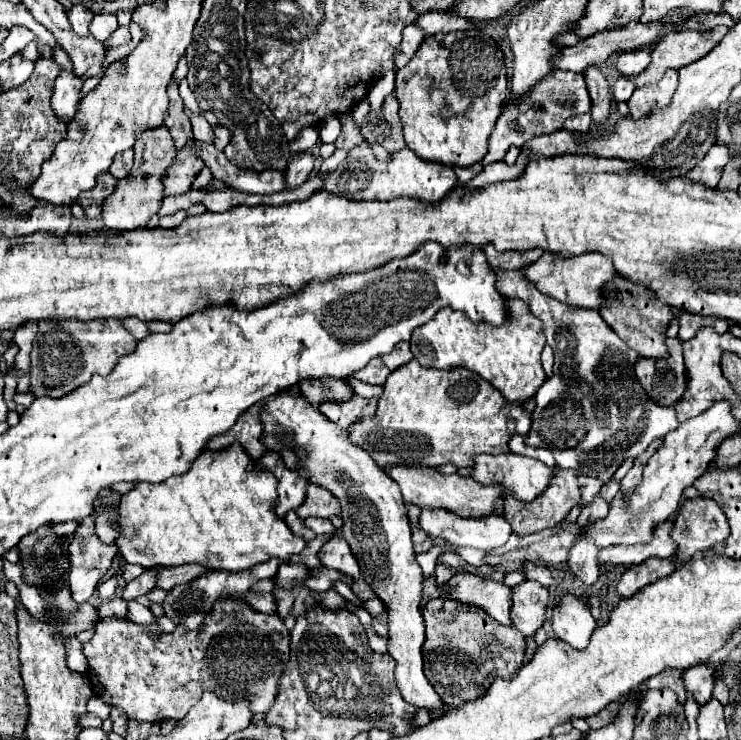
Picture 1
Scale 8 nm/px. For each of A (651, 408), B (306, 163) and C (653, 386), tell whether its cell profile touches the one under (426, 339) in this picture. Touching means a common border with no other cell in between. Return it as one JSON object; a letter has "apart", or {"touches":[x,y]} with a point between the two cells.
{"A":{"touches":[533,314]},"B":"apart","C":"apart"}

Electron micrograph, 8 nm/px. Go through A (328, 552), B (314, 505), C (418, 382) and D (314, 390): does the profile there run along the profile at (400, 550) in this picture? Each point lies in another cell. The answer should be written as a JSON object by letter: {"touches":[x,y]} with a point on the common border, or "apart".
{"A":{"touches":[352,553]},"B":{"touches":[332,493]},"C":{"touches":[365,450]},"D":{"touches":[307,400]}}

